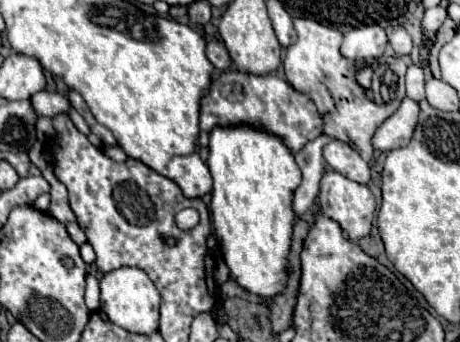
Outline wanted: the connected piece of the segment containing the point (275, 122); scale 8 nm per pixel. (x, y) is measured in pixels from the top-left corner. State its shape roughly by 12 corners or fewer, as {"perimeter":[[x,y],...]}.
{"perimeter":[[223,71],[199,127],[251,123],[293,153],[323,133],[307,95],[273,75]]}

